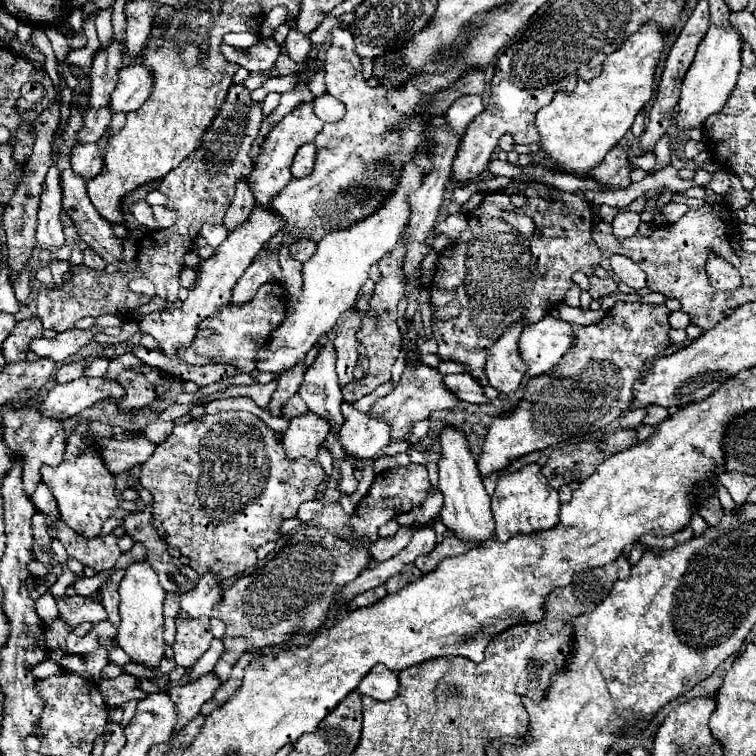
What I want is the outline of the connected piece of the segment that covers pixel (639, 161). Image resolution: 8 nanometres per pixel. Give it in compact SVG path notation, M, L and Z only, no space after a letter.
M645 152L645 154L641 154L641 156L637 156L637 158L631 160L631 166L635 166L635 168L643 168L643 170L647 170L647 172L649 172L655 164L657 164L655 152Z

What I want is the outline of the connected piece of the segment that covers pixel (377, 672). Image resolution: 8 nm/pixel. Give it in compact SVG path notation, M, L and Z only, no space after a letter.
M377 664L363 680L359 682L359 692L367 696L375 696L377 700L391 700L397 696L397 672L391 672L389 668L383 668L383 664Z

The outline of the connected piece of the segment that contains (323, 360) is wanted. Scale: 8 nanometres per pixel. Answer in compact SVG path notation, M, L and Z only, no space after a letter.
M327 342L325 346L319 348L319 354L305 372L303 384L299 388L299 396L305 400L311 412L317 412L319 416L331 422L331 432L327 434L325 446L331 450L333 458L341 460L345 458L345 454L335 438L335 432L339 432L339 428L343 426L343 416L339 410L343 396L335 374L335 358L337 354L333 342Z

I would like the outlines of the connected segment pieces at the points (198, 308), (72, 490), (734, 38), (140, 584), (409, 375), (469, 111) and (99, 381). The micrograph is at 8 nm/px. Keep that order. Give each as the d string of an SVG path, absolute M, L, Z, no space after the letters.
M257 204L251 210L251 216L239 224L237 228L233 228L229 232L229 236L225 238L225 242L221 242L215 250L213 256L209 256L207 260L199 262L199 270L197 270L197 280L193 284L193 288L189 290L187 300L183 300L181 308L175 308L169 314L147 314L139 326L143 332L151 334L163 354L167 358L177 358L177 348L179 346L189 346L191 340L197 334L197 326L203 318L215 314L221 306L225 306L231 300L231 288L235 288L235 280L239 280L239 276L245 272L245 268L251 264L251 260L255 258L255 254L269 242L271 236L275 236L275 232L279 232L283 228L283 220L279 220L279 216L275 216L275 212L271 212L271 204Z
M81 420L73 426L73 432L67 440L65 458L59 466L43 466L41 478L45 484L49 484L61 518L79 534L91 538L101 532L103 522L111 516L111 512L117 508L117 494L115 494L115 476L105 466L97 444L89 444L95 440L95 436L89 432L89 420Z
M733 24L709 26L681 86L679 114L677 114L677 122L681 128L701 128L703 120L709 114L715 114L725 106L727 96L737 84L737 74L741 68L741 52L743 52L743 36Z
M147 560L133 562L131 566L125 568L125 576L119 582L119 596L121 596L121 604L119 604L121 624L117 634L119 646L131 656L133 662L139 662L147 668L157 668L165 652L165 640L163 640L165 592L159 586L155 570L151 568L151 564L147 564Z
M419 362L419 364L415 364L415 368L407 366L403 370L403 376L401 376L399 384L395 386L395 390L391 394L387 394L385 398L379 398L371 406L369 412L373 418L383 418L383 420L391 422L391 438L401 440L411 432L415 422L427 420L427 416L435 410L455 408L457 402L459 402L459 398L443 384L443 372L439 368L431 368L423 362Z
M461 96L461 98L457 98L445 112L445 124L449 126L447 130L451 130L453 134L463 136L463 132L471 124L471 120L481 112L483 112L483 104L481 104L479 96Z
M77 378L47 392L41 408L47 418L71 418L105 398L123 398L123 386L107 378Z

